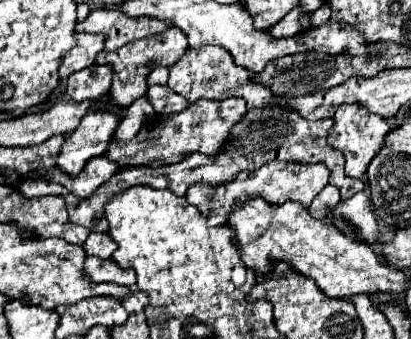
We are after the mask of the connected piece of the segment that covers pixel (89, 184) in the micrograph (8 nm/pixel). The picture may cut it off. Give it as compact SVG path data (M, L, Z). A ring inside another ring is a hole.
M105 155L101 157L93 157L89 159L89 163L85 165L85 169L77 175L77 177L67 177L65 173L61 173L59 167L51 167L45 177L53 183L61 183L65 185L73 195L77 195L79 199L89 197L99 185L103 185L109 177L113 177L119 171L117 163L113 163L111 159L105 159Z

